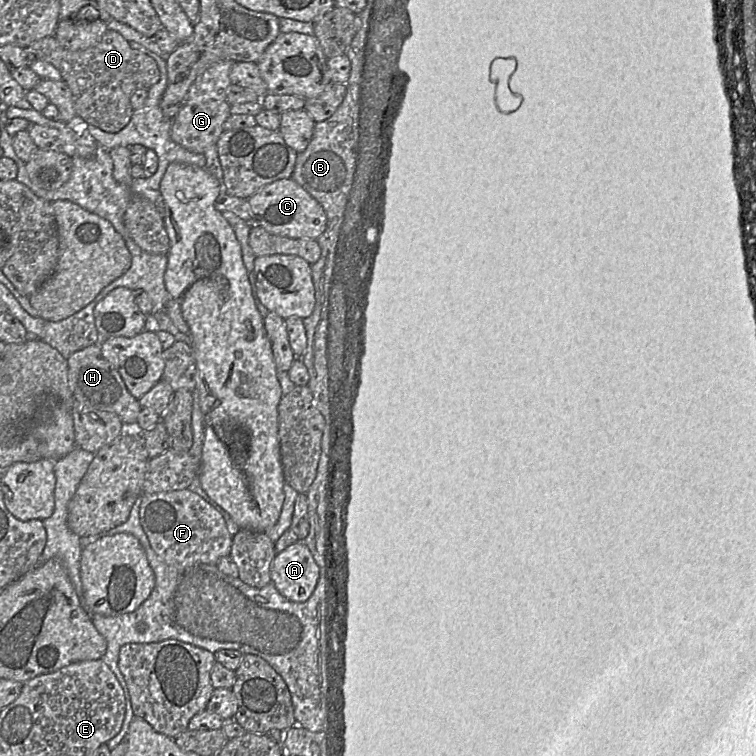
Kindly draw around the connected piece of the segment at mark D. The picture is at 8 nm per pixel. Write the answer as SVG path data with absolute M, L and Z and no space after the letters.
M113 30L106 31L98 43L84 50L69 50L61 46L54 35L37 40L25 49L60 71L62 81L72 92L76 120L105 132L115 133L127 126L135 111L130 104L132 94L138 89L149 89L160 78L157 62L149 55L132 48L129 41Z

